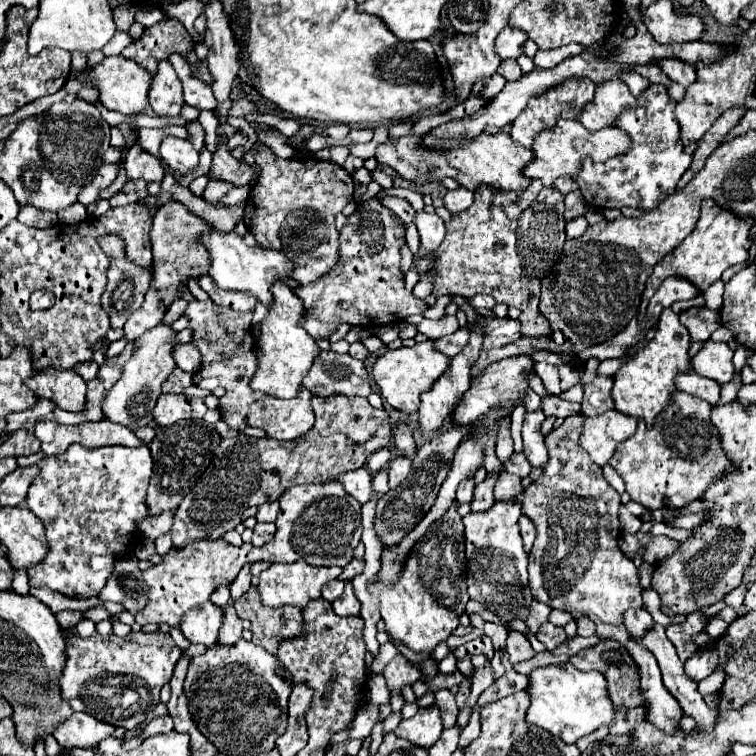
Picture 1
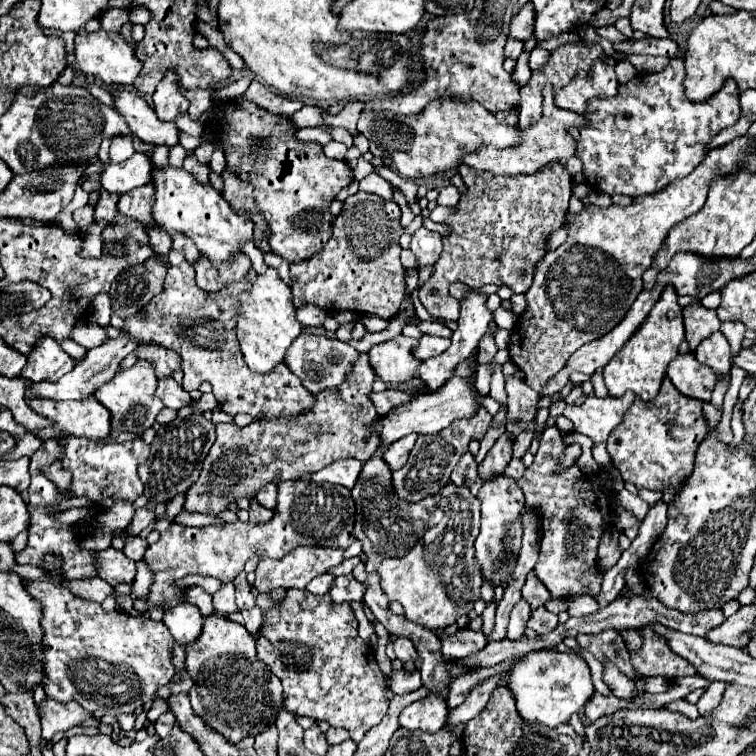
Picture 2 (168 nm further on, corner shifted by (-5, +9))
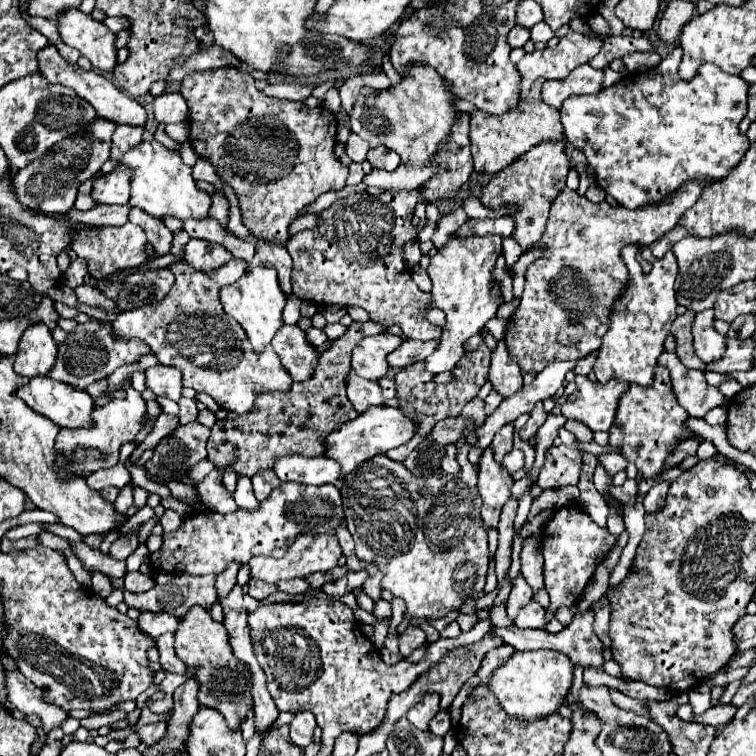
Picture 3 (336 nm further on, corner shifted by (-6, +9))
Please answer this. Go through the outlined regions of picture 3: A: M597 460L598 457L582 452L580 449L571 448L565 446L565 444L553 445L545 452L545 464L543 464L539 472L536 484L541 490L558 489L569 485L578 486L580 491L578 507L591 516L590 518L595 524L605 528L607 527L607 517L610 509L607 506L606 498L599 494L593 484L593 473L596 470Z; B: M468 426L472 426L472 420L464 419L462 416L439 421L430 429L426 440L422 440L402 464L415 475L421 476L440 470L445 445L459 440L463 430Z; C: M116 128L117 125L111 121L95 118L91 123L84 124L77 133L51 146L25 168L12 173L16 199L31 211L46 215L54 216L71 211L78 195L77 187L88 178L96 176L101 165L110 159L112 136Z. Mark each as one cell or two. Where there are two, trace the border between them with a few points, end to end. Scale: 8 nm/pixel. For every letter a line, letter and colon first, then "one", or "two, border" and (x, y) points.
A: two, border (582, 452), (583, 464), (576, 485)
B: one
C: one

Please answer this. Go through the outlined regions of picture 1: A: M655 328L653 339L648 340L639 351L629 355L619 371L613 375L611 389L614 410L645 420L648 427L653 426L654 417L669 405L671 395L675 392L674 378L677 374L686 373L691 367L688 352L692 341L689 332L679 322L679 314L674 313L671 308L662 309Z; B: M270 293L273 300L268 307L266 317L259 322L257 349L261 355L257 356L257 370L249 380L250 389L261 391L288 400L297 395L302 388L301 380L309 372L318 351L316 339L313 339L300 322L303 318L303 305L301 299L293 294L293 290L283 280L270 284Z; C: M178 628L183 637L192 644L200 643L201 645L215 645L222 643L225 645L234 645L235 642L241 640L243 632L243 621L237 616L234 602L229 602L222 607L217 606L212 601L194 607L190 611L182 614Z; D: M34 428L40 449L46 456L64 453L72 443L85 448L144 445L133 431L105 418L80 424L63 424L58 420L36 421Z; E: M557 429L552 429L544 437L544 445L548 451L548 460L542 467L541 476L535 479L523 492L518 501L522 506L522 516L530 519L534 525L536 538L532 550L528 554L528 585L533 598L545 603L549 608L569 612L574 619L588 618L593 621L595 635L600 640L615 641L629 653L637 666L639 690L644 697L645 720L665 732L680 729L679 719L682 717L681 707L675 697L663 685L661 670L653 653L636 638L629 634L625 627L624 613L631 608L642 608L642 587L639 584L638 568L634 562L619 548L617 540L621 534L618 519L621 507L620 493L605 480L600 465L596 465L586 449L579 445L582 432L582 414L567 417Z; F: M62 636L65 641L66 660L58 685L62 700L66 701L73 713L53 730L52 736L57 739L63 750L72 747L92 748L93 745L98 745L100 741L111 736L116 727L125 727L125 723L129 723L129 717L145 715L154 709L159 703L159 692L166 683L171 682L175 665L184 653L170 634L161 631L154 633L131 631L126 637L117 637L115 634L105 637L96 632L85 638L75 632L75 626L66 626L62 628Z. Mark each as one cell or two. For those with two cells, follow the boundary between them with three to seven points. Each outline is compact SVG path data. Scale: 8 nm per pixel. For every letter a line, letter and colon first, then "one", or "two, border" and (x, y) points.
A: one
B: one
C: two, border (221, 607), (221, 624), (217, 631), (218, 642)
D: one
E: one
F: two, border (73, 712), (88, 712), (94, 718), (116, 726)

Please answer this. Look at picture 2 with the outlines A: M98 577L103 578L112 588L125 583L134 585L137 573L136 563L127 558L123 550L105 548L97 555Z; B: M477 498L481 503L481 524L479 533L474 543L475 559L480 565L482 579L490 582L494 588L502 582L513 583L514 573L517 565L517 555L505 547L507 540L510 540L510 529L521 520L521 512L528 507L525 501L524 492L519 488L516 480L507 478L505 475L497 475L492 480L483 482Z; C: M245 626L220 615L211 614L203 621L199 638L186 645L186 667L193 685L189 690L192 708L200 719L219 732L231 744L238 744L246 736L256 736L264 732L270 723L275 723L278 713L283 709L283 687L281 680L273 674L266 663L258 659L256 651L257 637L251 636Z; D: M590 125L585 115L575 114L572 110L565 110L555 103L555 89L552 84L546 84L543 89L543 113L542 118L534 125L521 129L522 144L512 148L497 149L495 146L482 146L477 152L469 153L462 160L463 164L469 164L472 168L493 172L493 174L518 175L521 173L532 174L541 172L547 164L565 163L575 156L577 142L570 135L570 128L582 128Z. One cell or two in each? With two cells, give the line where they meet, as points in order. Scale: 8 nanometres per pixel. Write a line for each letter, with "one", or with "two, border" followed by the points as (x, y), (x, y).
A: one
B: one
C: one
D: one

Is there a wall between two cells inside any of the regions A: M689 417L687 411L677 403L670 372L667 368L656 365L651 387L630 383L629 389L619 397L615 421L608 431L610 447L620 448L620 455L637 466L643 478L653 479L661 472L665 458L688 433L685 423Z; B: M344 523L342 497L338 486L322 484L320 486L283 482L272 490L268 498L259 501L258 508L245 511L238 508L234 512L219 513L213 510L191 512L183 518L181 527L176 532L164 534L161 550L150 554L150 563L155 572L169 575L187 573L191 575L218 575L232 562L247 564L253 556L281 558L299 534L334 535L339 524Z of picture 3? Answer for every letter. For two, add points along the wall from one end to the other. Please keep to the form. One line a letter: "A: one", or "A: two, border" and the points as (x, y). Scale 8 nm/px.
A: one
B: one

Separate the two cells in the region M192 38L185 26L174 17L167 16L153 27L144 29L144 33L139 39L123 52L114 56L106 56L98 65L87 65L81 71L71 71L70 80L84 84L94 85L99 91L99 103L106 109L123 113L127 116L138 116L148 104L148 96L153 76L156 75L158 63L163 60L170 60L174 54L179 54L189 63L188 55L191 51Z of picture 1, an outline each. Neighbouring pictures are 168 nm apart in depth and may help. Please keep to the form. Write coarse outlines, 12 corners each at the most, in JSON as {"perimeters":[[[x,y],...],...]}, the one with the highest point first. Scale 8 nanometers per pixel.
{"perimeters":[[[178,19],[144,29],[120,54],[155,76],[174,54],[189,63],[192,38]],[[106,56],[71,71],[106,109],[138,116],[153,76],[133,59]]]}

